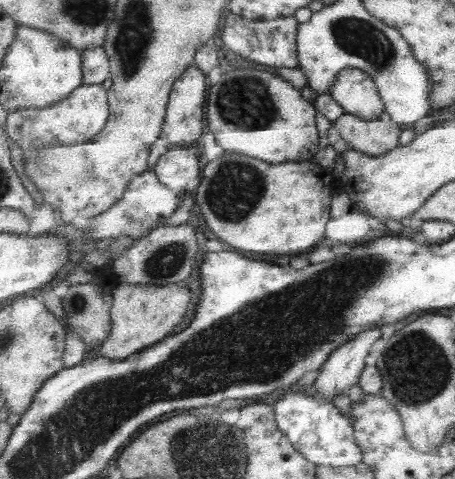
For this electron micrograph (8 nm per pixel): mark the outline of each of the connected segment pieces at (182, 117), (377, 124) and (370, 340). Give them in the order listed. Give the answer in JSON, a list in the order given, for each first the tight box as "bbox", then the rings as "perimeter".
[{"bbox":[149,67,207,170],"perimeter":[[[189,67],[183,78],[180,78],[174,86],[172,95],[168,102],[168,111],[164,130],[160,139],[152,146],[152,153],[149,158],[149,168],[154,170],[159,163],[159,159],[165,153],[175,148],[191,147],[193,144],[200,142],[201,137],[205,134],[207,126],[207,116],[205,116],[205,102],[207,102],[207,74],[199,67]]]},{"bbox":[333,113,404,156],"perimeter":[[[345,113],[333,124],[351,148],[371,156],[385,155],[399,148],[404,129],[388,113],[373,120]]]},{"bbox":[315,328,381,401],"perimeter":[[[381,328],[368,330],[333,352],[315,382],[319,389],[317,398],[332,401],[333,396],[345,394],[359,384],[366,368],[365,360],[371,354],[371,346],[381,340],[381,336]]]}]

